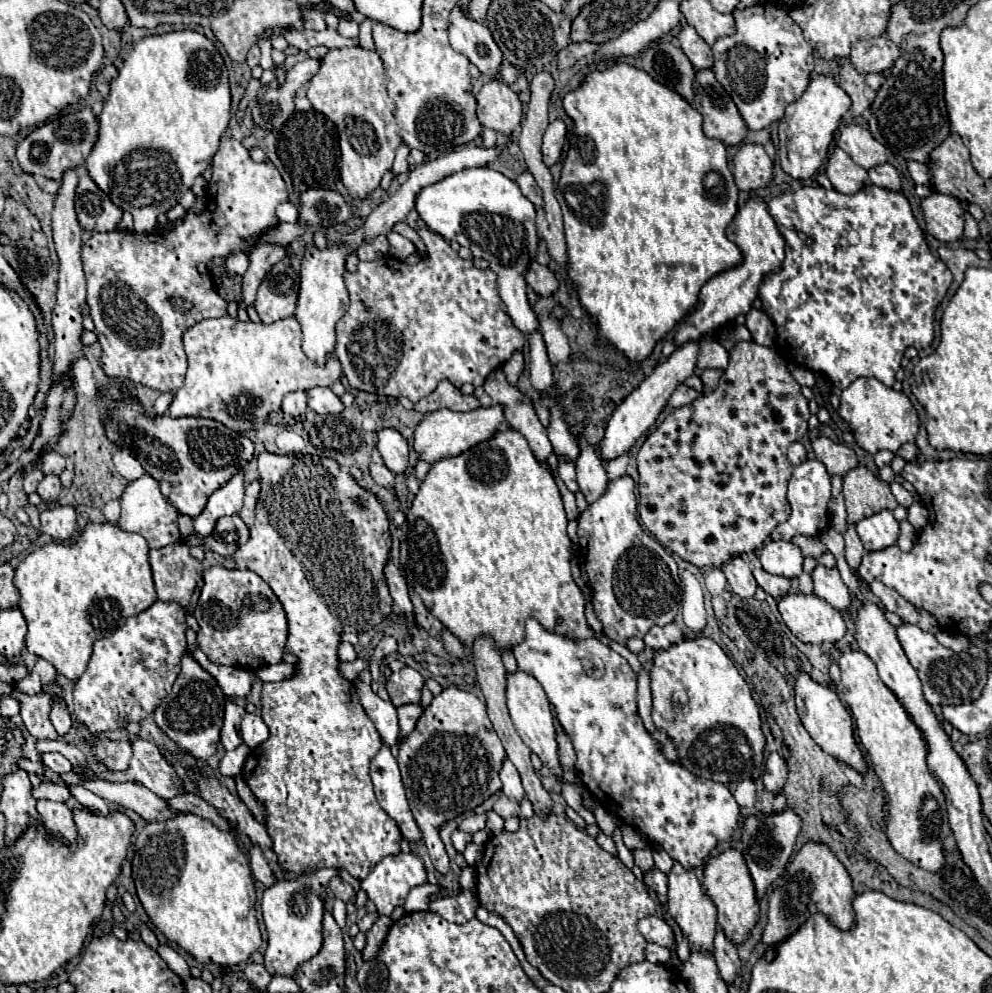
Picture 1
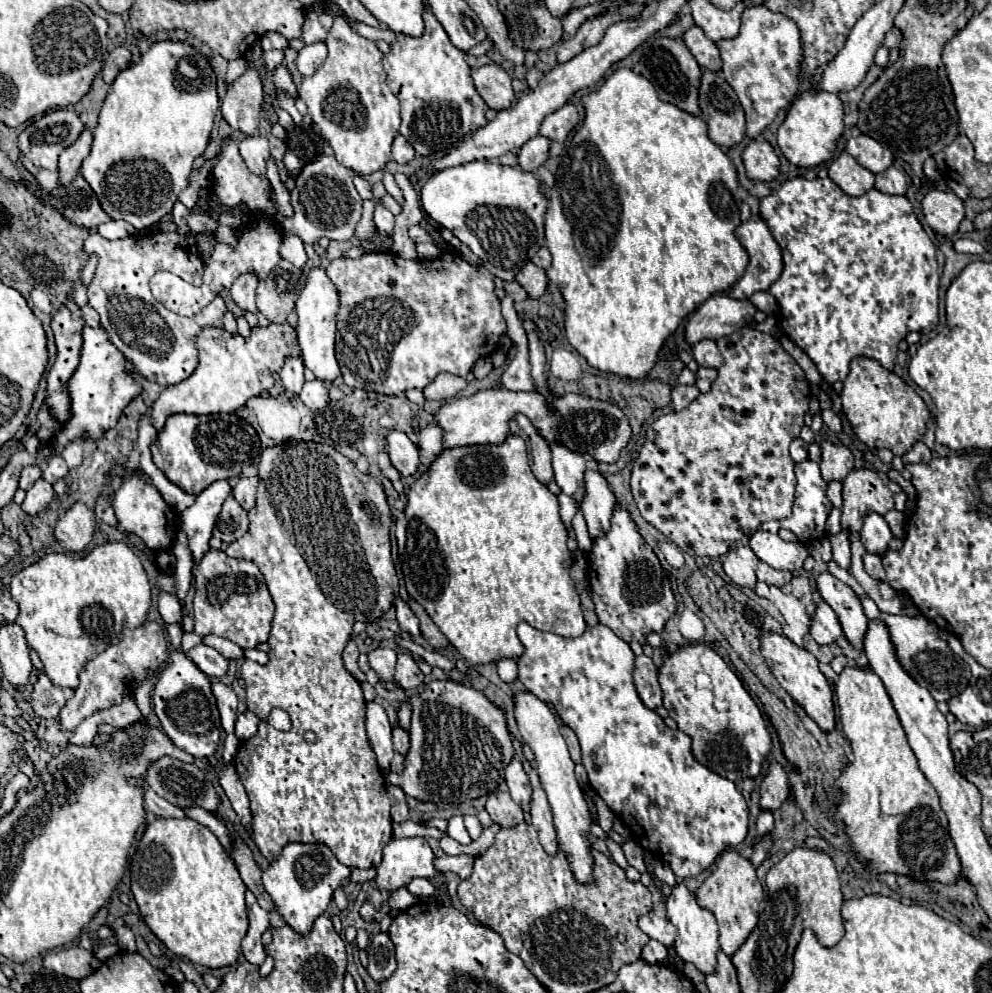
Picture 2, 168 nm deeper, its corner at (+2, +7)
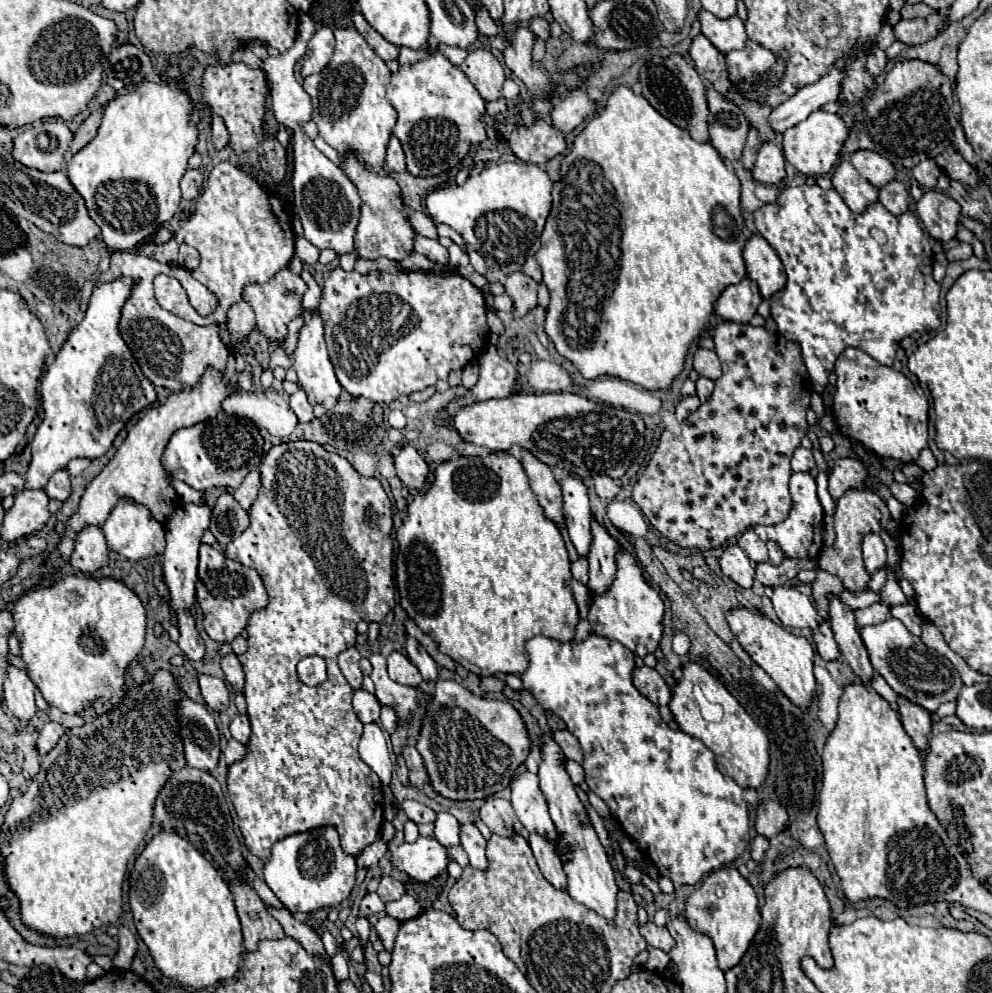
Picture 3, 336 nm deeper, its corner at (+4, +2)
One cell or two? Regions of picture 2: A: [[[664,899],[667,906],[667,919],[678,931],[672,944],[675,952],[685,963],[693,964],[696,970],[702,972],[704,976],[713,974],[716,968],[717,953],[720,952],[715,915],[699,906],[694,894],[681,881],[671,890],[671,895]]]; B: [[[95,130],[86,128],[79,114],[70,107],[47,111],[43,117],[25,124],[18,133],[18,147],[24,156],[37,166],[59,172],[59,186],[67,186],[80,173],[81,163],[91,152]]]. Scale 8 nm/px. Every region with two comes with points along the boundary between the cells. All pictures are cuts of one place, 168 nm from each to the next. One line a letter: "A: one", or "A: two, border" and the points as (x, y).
A: one
B: two, border (85, 127), (59, 154), (57, 159), (58, 171)

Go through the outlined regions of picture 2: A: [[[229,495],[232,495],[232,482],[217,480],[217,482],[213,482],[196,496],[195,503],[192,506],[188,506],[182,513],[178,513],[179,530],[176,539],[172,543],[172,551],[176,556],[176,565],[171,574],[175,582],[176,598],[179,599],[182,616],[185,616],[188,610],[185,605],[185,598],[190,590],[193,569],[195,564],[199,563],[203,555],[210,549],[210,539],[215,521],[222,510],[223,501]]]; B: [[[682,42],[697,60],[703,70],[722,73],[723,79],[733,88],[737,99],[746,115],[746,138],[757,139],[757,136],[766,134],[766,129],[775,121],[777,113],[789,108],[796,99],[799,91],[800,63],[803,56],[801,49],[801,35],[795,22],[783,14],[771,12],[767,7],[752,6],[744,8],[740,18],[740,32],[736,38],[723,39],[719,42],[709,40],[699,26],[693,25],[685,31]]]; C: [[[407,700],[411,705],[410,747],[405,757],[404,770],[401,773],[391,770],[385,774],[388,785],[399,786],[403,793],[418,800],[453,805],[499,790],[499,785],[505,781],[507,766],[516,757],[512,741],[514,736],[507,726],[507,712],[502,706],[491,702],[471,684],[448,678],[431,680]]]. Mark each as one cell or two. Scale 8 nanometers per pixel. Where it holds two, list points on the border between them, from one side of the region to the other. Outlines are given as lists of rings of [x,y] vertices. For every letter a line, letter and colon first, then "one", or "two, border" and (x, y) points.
A: two, border (179, 530), (186, 535), (187, 547), (194, 564)
B: two, border (716, 43), (721, 58), (720, 72)
C: one

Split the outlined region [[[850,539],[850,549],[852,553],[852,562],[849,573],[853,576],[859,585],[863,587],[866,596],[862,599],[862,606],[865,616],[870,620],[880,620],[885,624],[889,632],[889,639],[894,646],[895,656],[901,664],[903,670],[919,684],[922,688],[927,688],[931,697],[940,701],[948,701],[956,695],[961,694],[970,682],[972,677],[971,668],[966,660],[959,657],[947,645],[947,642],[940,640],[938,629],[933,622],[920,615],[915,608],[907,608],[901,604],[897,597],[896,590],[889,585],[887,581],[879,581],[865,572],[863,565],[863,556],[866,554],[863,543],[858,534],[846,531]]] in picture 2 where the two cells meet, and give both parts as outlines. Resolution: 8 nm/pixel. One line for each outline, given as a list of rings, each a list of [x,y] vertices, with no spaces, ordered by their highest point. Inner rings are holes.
[[[846,531],[850,539],[850,549],[852,553],[852,562],[849,573],[853,576],[859,585],[863,587],[866,595],[877,604],[881,612],[894,615],[917,616],[920,612],[915,608],[907,608],[901,604],[897,597],[896,590],[889,585],[887,581],[879,581],[865,572],[863,565],[863,556],[866,554],[863,543],[858,534]]]
[[[867,595],[862,599],[862,606],[869,621],[877,619],[885,624],[899,664],[919,686],[929,690],[936,703],[948,701],[967,688],[972,677],[969,664],[955,654],[947,642],[940,640],[937,626],[933,622],[923,615],[912,617],[881,612],[877,604]]]

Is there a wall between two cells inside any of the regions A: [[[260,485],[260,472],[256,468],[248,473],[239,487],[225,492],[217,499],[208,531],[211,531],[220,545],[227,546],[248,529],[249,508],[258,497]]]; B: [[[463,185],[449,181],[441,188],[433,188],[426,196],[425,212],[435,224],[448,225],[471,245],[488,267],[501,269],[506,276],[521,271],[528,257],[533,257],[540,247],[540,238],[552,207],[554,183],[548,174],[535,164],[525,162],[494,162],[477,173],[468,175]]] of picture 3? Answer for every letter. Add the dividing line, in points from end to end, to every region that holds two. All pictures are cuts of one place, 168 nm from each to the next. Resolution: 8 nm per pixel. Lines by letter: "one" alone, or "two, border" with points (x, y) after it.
A: two, border (229, 491), (231, 496), (248, 511)
B: one

